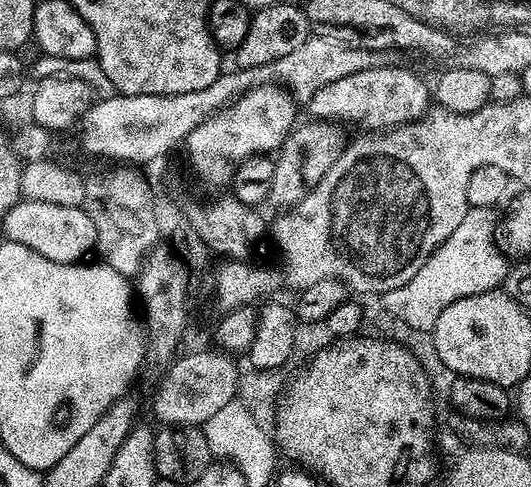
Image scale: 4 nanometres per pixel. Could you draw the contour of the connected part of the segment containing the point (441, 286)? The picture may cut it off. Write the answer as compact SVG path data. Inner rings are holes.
M468 207L453 235L438 246L429 260L418 269L417 275L400 288L382 295L381 301L386 310L402 323L430 333L438 316L449 304L465 296L498 289L509 269L509 260L497 248L495 240L498 219L499 214L494 207Z

